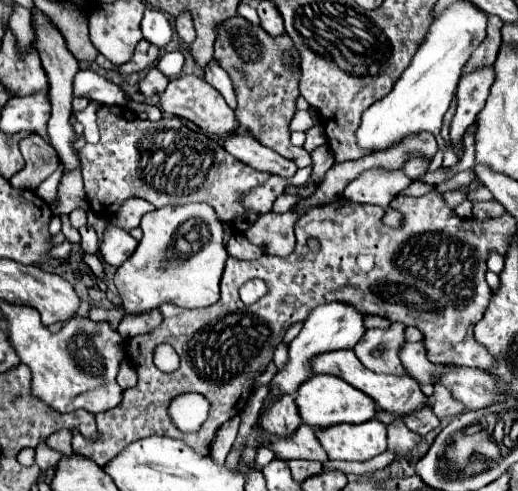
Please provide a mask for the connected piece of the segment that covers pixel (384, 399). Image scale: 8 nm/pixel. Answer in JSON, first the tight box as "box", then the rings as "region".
{"box":[316,351,430,417],"region":[[[336,351],[336,353],[324,353],[324,357],[316,357],[316,373],[328,373],[328,375],[336,375],[336,377],[344,379],[352,387],[356,387],[362,393],[366,393],[368,397],[372,397],[372,401],[376,401],[378,409],[392,413],[394,417],[410,415],[414,411],[420,411],[422,407],[430,405],[428,397],[420,391],[418,381],[414,381],[412,377],[388,377],[388,375],[372,373],[372,371],[364,369],[364,365],[360,365],[354,351]]]}

